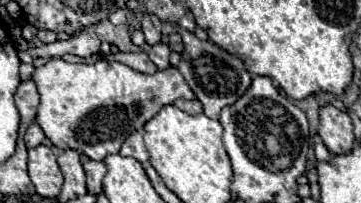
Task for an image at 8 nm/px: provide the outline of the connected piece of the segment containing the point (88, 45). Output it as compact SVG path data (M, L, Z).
M87 30L73 34L65 42L53 42L53 44L43 44L39 48L29 48L27 52L19 52L21 62L31 62L37 56L51 58L51 56L63 56L63 54L75 54L81 58L89 58L99 52L99 38Z

